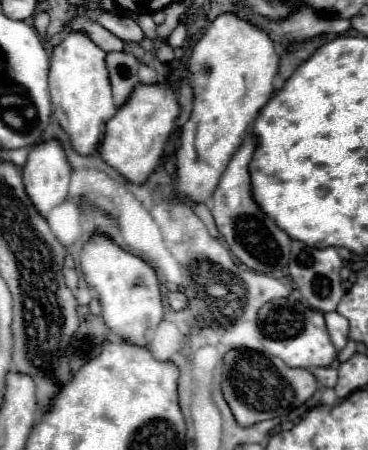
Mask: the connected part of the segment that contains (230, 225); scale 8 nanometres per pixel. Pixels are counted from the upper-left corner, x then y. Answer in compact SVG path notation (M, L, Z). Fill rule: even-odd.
M252 135L246 137L246 141L238 147L238 151L232 155L226 171L220 177L220 183L214 191L214 207L212 215L216 219L216 227L224 241L228 243L230 251L250 269L256 269L260 273L272 273L282 271L288 265L290 259L290 237L258 207L252 185L250 185L250 171L248 163L252 159L256 147L256 139Z

